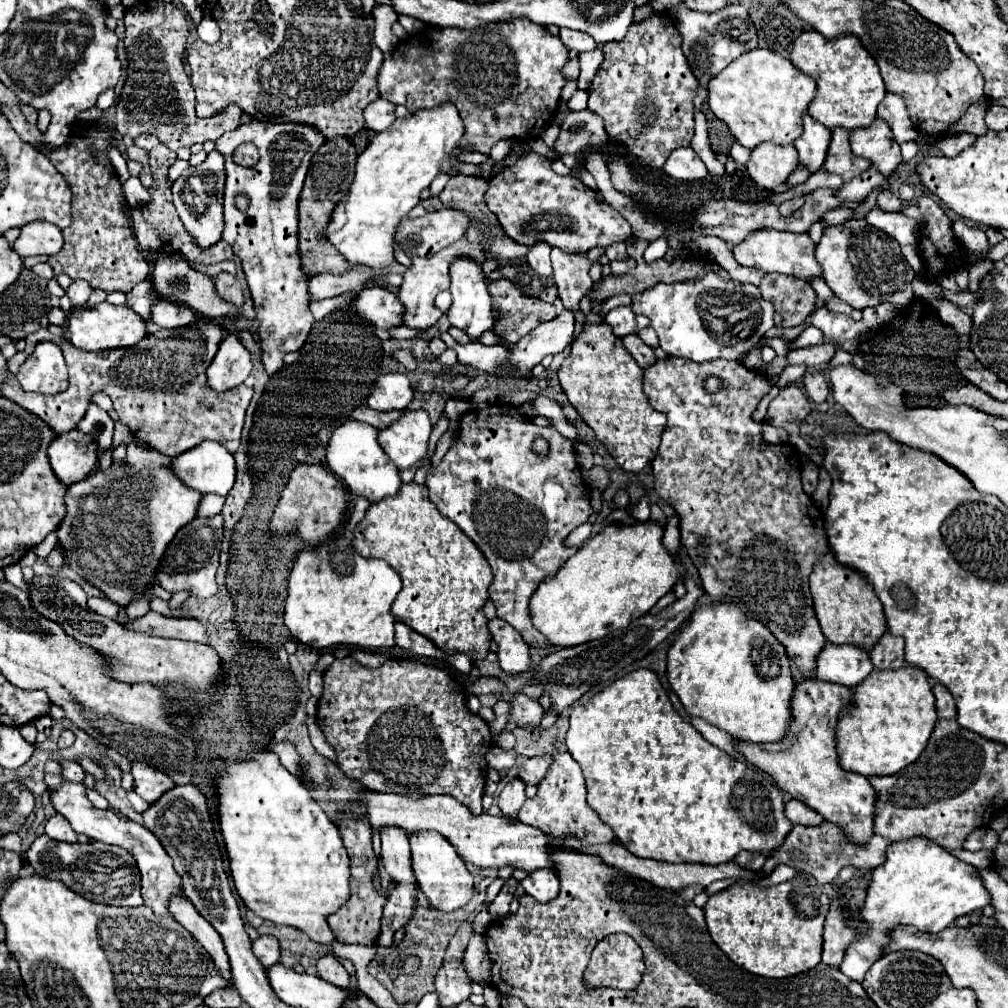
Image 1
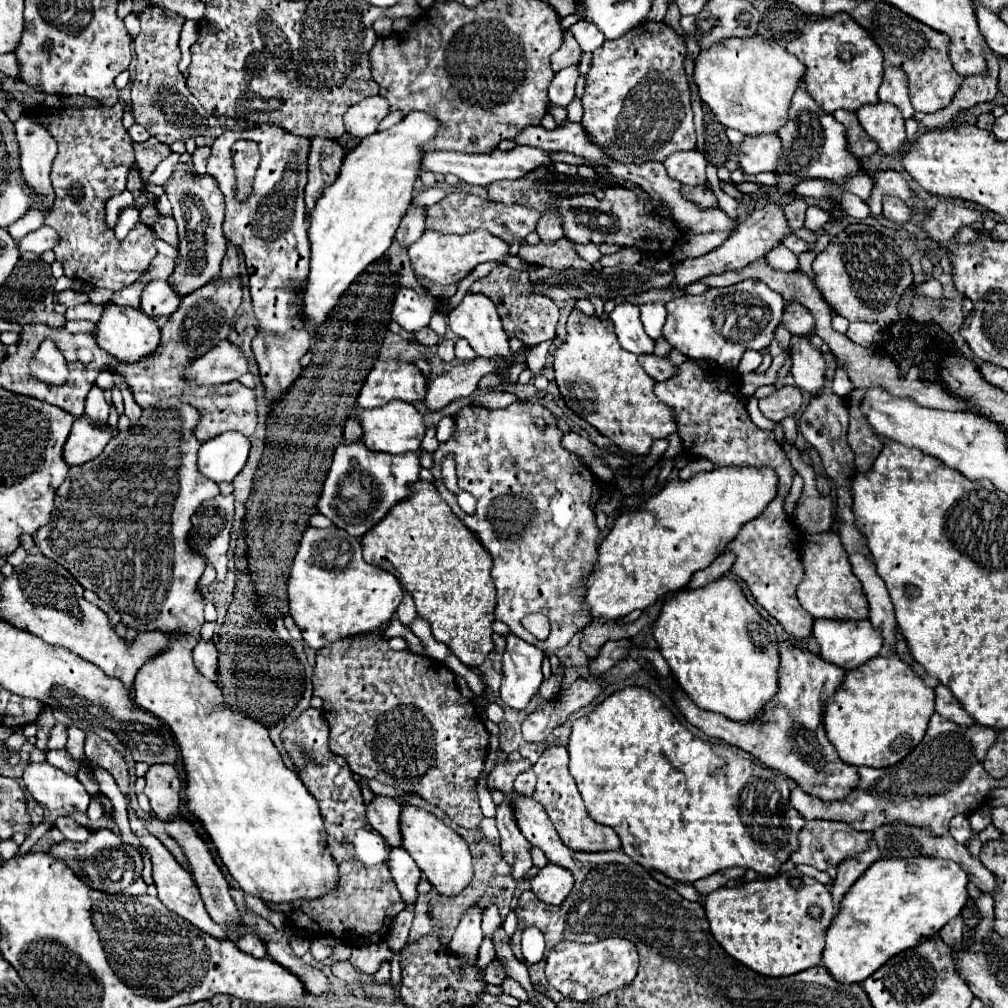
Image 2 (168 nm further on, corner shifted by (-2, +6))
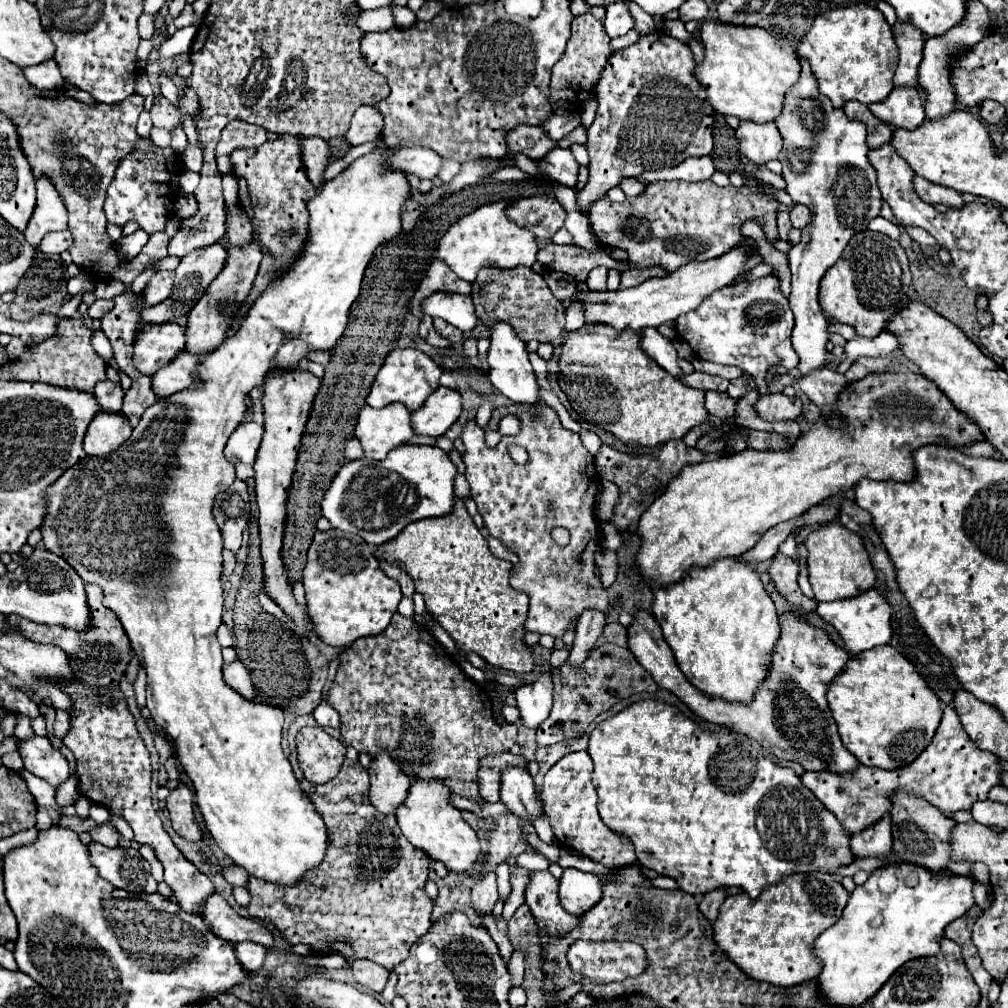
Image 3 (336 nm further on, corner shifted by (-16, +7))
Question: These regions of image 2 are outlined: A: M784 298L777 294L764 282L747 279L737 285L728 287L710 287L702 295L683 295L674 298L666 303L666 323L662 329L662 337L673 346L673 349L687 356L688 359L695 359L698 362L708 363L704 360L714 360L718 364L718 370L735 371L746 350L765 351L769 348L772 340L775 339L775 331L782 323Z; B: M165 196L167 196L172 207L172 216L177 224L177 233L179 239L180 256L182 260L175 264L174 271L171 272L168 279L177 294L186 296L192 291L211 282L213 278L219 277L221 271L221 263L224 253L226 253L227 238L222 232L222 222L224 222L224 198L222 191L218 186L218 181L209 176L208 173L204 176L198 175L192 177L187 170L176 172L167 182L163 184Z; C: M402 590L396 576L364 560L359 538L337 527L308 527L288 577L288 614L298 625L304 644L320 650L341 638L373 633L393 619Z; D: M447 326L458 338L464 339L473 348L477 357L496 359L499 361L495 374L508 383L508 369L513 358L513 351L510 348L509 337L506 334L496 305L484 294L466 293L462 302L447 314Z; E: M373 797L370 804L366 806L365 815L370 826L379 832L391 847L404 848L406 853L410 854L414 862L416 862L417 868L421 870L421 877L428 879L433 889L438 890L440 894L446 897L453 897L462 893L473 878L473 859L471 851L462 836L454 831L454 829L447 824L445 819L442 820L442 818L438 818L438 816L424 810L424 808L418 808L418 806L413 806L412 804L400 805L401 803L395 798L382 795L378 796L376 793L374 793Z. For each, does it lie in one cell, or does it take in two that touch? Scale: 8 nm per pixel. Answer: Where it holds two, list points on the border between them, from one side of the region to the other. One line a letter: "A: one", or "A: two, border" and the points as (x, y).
A: one
B: one
C: one
D: one
E: two, border (401, 805), (398, 824), (401, 834), (401, 846)

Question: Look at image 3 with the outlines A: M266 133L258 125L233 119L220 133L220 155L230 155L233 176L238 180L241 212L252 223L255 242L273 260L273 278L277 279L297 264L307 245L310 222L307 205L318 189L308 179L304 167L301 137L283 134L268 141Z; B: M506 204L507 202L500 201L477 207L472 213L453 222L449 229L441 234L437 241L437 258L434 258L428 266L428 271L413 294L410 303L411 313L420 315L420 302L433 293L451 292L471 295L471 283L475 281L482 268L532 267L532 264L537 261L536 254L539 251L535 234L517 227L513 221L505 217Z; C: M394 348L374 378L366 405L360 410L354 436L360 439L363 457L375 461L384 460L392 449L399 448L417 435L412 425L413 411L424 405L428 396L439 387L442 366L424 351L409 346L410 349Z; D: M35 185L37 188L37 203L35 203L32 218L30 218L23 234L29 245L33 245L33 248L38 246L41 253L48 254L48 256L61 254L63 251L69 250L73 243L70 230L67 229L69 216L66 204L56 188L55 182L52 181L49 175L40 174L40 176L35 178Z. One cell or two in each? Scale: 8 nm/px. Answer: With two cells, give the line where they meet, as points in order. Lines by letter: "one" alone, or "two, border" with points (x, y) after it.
A: two, border (267, 140), (255, 146), (244, 145), (234, 148), (229, 154)
B: two, border (436, 259), (441, 260), (458, 276), (470, 283)
C: two, border (366, 404), (380, 407), (394, 401), (399, 401), (412, 412)
D: two, border (66, 228), (48, 232), (40, 241), (39, 246)

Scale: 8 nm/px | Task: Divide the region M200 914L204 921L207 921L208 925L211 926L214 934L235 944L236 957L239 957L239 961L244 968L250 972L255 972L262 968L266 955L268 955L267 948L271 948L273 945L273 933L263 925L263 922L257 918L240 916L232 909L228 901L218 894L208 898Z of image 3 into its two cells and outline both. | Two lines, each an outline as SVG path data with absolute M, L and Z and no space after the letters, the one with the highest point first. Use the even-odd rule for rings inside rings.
M218 894L208 898L200 914L211 926L214 934L233 944L252 941L267 948L273 945L273 933L263 922L257 918L240 916L228 901Z
M242 941L240 944L235 944L236 957L244 968L250 972L255 972L262 968L266 955L268 955L267 947L260 945L260 943L253 943L252 941Z

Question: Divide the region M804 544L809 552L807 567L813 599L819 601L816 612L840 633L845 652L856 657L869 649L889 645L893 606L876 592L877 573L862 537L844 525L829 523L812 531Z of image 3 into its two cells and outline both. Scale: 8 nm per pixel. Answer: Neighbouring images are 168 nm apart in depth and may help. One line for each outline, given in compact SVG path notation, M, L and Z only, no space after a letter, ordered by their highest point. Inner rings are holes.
M839 523L824 524L822 528L812 531L804 544L808 549L807 567L810 585L816 601L841 601L843 599L852 599L854 597L862 596L862 593L870 592L870 589L877 585L877 573L873 569L870 562L870 557L865 549L865 544L862 537L855 532L850 531Z
M870 589L862 596L852 599L843 599L841 601L819 601L816 612L826 623L829 623L834 629L840 633L840 637L844 642L845 652L849 656L860 656L869 649L880 648L889 645L892 639L892 612L893 606L889 600L881 597L876 589Z

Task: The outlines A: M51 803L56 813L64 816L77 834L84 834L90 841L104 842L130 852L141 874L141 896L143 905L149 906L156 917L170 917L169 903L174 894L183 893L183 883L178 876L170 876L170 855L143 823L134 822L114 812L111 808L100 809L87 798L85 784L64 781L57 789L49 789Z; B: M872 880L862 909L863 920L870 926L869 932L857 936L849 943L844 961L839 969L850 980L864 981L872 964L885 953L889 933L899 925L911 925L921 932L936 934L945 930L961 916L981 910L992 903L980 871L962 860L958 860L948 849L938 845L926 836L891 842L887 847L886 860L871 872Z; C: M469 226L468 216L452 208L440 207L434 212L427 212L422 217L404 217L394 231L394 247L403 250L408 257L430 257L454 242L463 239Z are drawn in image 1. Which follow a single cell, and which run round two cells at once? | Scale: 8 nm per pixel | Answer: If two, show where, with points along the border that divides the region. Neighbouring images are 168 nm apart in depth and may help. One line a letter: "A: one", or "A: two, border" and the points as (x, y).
A: one
B: one
C: one

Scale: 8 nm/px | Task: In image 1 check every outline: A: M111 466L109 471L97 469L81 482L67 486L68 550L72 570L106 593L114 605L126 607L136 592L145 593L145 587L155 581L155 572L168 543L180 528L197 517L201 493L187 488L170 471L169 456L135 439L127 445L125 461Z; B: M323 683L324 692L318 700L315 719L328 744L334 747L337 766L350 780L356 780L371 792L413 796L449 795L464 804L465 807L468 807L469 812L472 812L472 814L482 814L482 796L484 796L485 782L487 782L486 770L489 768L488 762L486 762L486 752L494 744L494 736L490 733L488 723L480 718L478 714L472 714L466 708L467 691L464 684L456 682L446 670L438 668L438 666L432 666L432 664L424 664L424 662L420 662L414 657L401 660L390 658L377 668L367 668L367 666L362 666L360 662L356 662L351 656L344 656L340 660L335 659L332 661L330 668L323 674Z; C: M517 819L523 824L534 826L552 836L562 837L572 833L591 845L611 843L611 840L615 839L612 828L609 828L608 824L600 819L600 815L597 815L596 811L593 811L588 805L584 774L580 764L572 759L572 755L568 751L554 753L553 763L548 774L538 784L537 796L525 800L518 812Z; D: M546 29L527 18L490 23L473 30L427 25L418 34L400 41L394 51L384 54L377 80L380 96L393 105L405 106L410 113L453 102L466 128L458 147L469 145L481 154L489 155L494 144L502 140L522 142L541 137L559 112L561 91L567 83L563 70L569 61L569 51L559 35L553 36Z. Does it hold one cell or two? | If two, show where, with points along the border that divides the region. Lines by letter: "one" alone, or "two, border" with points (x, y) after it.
A: one
B: one
C: one
D: one

